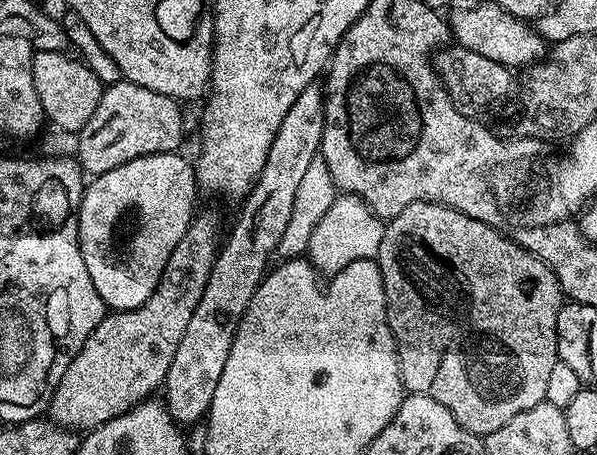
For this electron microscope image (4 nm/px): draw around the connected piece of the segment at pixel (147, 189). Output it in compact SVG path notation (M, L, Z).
M160 152L143 158L135 158L107 174L92 177L81 198L81 213L77 216L77 229L83 262L87 262L87 274L99 290L106 309L115 312L135 310L155 294L159 278L171 258L171 250L179 246L179 238L187 234L189 223L193 221L197 204L199 185L194 165L189 164L177 152Z

